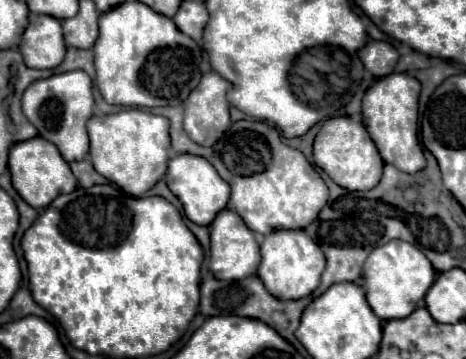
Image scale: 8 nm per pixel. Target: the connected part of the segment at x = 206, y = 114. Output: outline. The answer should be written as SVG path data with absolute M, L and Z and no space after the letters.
M208 72L202 76L200 84L186 98L186 102L184 102L184 130L188 132L188 136L196 144L212 146L228 130L228 126L230 126L230 104L226 100L226 90L228 90L228 82L220 74Z

